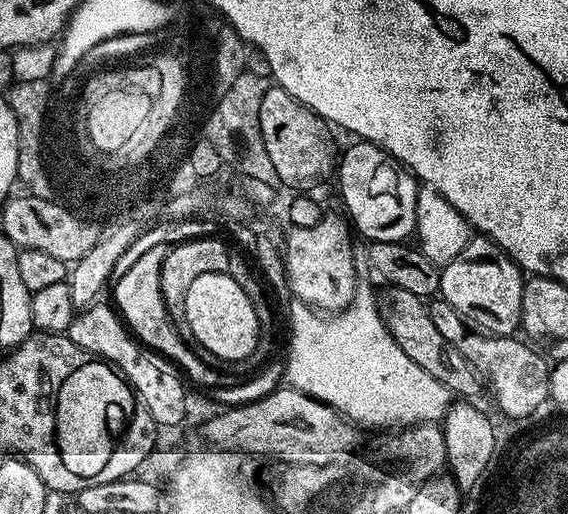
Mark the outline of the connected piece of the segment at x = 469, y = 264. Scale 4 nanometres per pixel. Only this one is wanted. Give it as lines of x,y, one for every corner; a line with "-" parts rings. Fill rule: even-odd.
471,237
461,253
441,267
438,294
472,328
489,335
511,337
521,327
524,282
524,272
492,239

